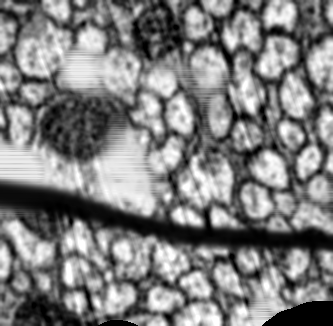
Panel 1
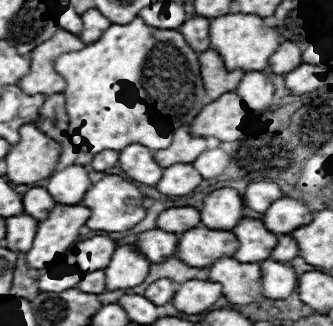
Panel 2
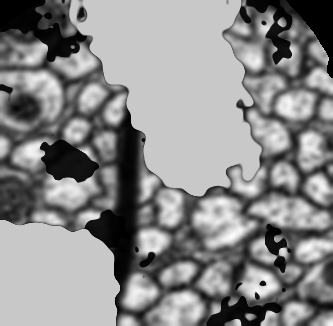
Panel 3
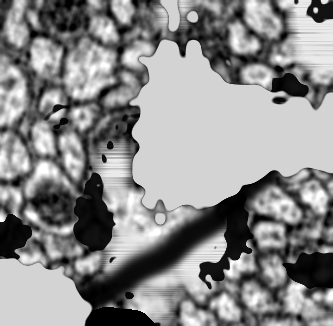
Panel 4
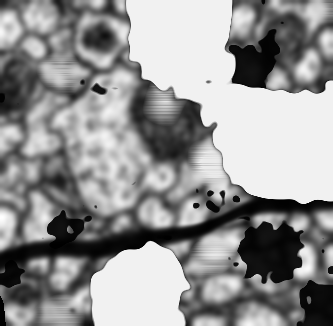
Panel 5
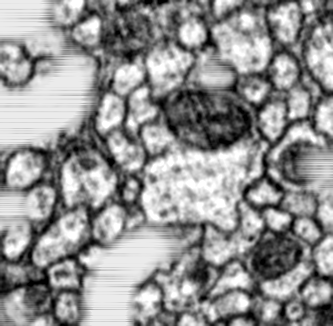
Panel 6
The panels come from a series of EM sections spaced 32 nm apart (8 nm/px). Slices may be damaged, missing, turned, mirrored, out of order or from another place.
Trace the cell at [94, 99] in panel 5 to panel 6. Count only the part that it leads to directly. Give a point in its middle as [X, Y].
[205, 151]

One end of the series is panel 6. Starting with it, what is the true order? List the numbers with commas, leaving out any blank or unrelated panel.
6, 1, 4, 2, 5, 3

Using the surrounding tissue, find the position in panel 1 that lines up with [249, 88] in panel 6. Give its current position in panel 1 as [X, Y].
[40, 91]

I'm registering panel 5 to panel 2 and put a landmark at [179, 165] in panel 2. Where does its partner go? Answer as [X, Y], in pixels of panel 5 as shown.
[190, 197]

